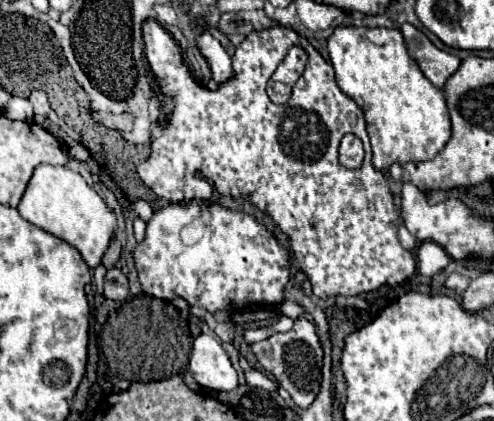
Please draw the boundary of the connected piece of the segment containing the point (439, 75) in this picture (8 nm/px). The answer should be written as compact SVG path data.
M404 24L402 28L404 42L408 46L408 54L418 62L422 74L436 86L442 88L446 80L460 68L460 60L444 50L438 50L426 34L422 34L418 28L412 24Z

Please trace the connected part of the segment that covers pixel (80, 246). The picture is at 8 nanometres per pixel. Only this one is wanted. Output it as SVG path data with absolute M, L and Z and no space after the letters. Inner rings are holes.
M40 164L28 182L28 188L18 204L18 212L30 224L76 248L90 268L100 266L100 260L118 230L116 212L98 196L92 186L86 184L86 180L76 170L66 166Z

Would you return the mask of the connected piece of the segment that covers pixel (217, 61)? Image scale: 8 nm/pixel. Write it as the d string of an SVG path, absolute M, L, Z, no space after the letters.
M198 28L198 30L200 30L200 36L198 36L196 44L198 44L202 56L208 60L208 64L212 68L214 82L216 84L228 82L228 78L234 76L230 56L226 54L226 50L220 46L220 42L216 38L212 38L208 32L202 32L202 28Z

